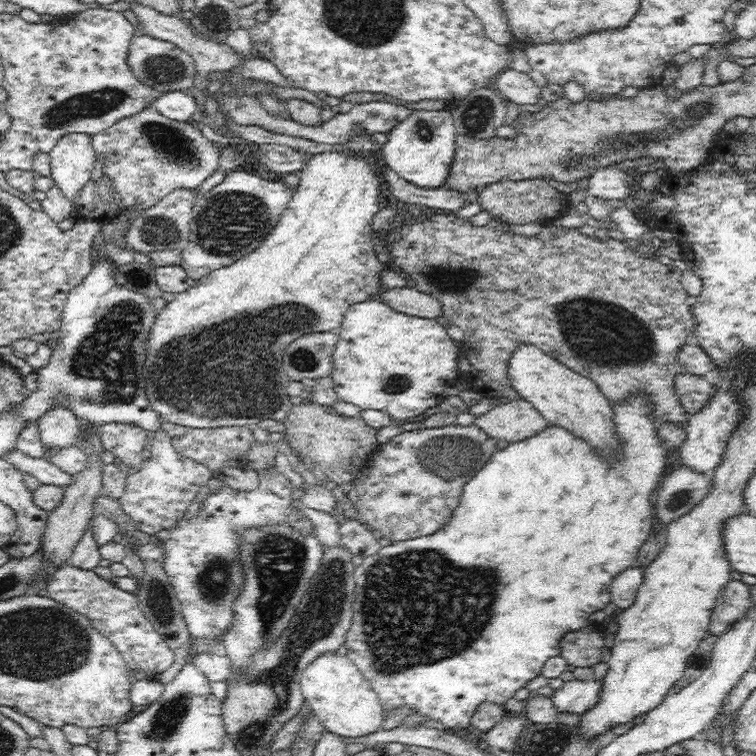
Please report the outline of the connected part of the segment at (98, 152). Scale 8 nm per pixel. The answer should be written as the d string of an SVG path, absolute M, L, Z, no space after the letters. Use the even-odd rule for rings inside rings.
M153 105L144 108L142 112L115 122L114 126L102 133L93 135L92 147L96 158L103 159L102 170L112 181L112 193L120 197L122 208L137 206L153 207L163 196L176 189L195 189L219 168L220 150L216 143L204 138L200 127L194 127L190 121L180 122L166 118Z

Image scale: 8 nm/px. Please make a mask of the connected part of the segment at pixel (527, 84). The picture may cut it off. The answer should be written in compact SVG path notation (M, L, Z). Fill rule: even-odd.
M512 68L503 70L495 79L494 88L508 101L518 103L523 108L536 108L536 102L541 94L531 76Z

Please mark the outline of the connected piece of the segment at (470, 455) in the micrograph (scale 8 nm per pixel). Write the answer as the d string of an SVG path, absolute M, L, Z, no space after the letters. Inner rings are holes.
M455 423L440 428L422 427L397 434L376 449L367 469L368 477L356 486L358 501L355 507L359 510L362 522L374 530L379 530L383 538L391 541L434 534L450 522L454 506L458 506L462 486L466 486L466 483L470 482L490 460L497 450L496 443L496 439L490 438L475 424L460 426Z

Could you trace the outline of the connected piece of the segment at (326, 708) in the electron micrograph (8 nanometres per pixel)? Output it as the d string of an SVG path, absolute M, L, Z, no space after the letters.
M334 652L319 655L301 674L300 688L313 715L328 731L348 738L358 738L382 729L384 707L368 678L347 657Z

